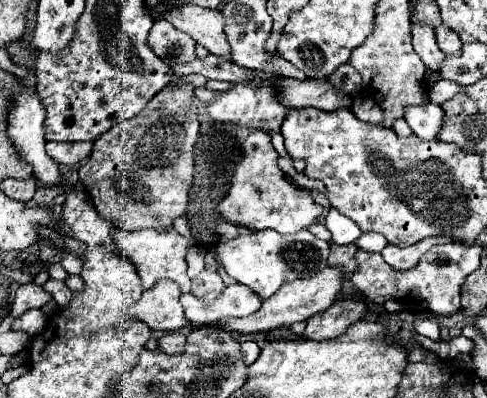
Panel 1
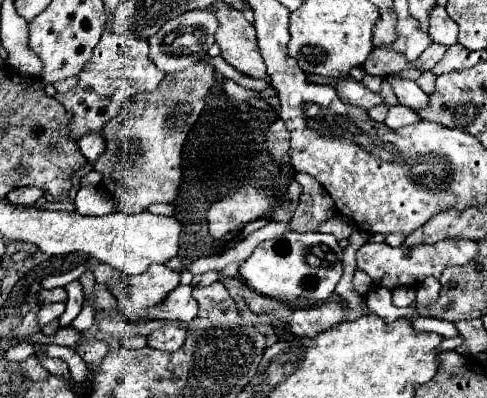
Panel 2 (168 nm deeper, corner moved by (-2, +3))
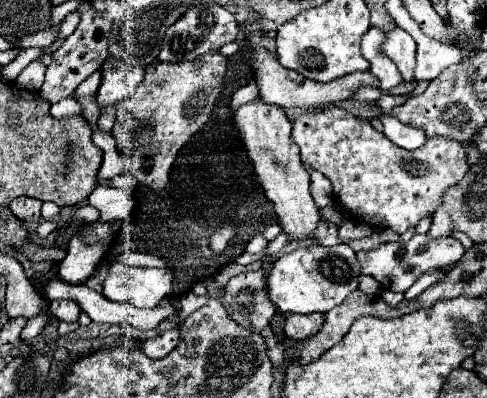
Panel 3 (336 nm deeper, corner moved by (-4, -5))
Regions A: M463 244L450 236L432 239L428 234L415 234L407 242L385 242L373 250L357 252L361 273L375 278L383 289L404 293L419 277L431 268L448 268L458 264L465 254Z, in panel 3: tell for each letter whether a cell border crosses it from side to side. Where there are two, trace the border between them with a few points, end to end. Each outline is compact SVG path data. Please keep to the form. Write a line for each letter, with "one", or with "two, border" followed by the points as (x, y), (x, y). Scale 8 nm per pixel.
A: one

